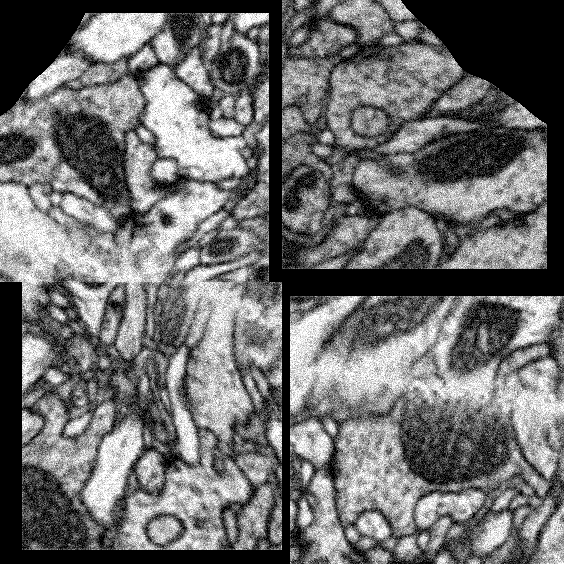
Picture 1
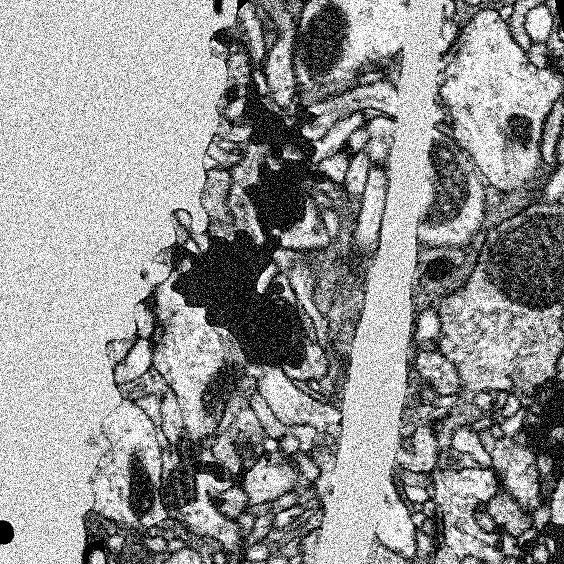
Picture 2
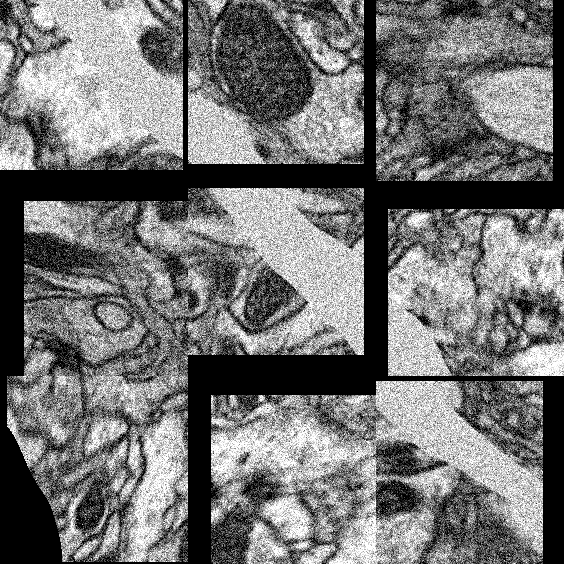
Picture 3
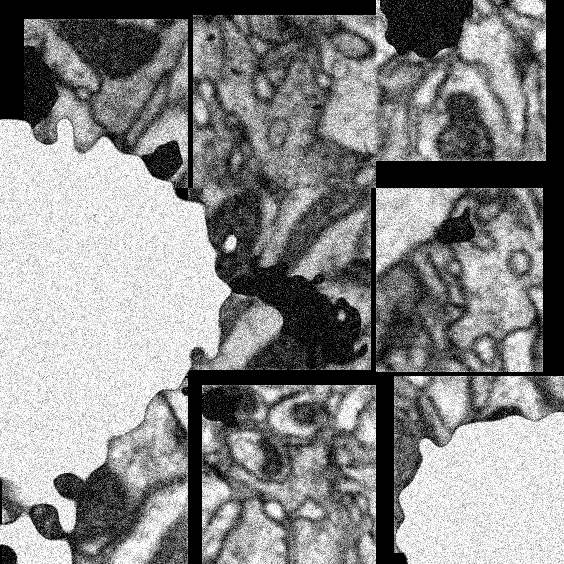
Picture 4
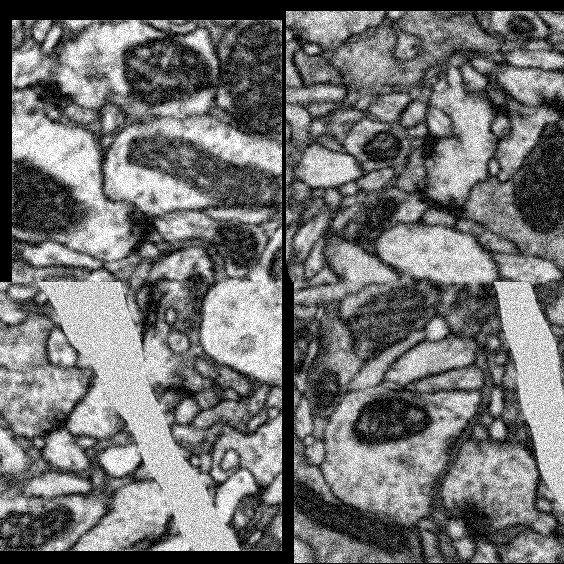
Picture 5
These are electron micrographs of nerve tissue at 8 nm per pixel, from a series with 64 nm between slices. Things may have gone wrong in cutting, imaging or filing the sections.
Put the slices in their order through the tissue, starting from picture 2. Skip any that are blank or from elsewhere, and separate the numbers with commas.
2, 3, 1, 5, 4

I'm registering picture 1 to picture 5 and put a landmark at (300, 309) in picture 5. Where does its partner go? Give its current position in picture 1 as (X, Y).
(172, 274)

